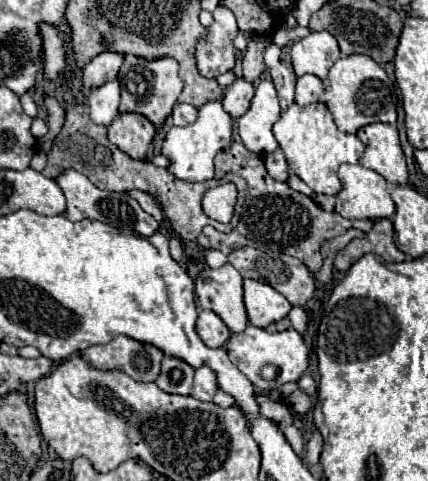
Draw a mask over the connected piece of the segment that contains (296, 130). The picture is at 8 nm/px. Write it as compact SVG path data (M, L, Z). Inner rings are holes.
M291 104L273 126L273 134L285 152L289 170L299 176L317 194L337 194L341 182L337 170L345 162L359 162L363 156L363 142L355 134L343 134L337 130L331 112L325 104L309 104L305 108Z

